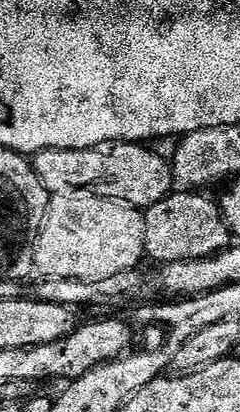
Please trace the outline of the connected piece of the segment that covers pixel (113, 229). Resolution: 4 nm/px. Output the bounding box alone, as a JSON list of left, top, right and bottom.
[34,193,146,281]

